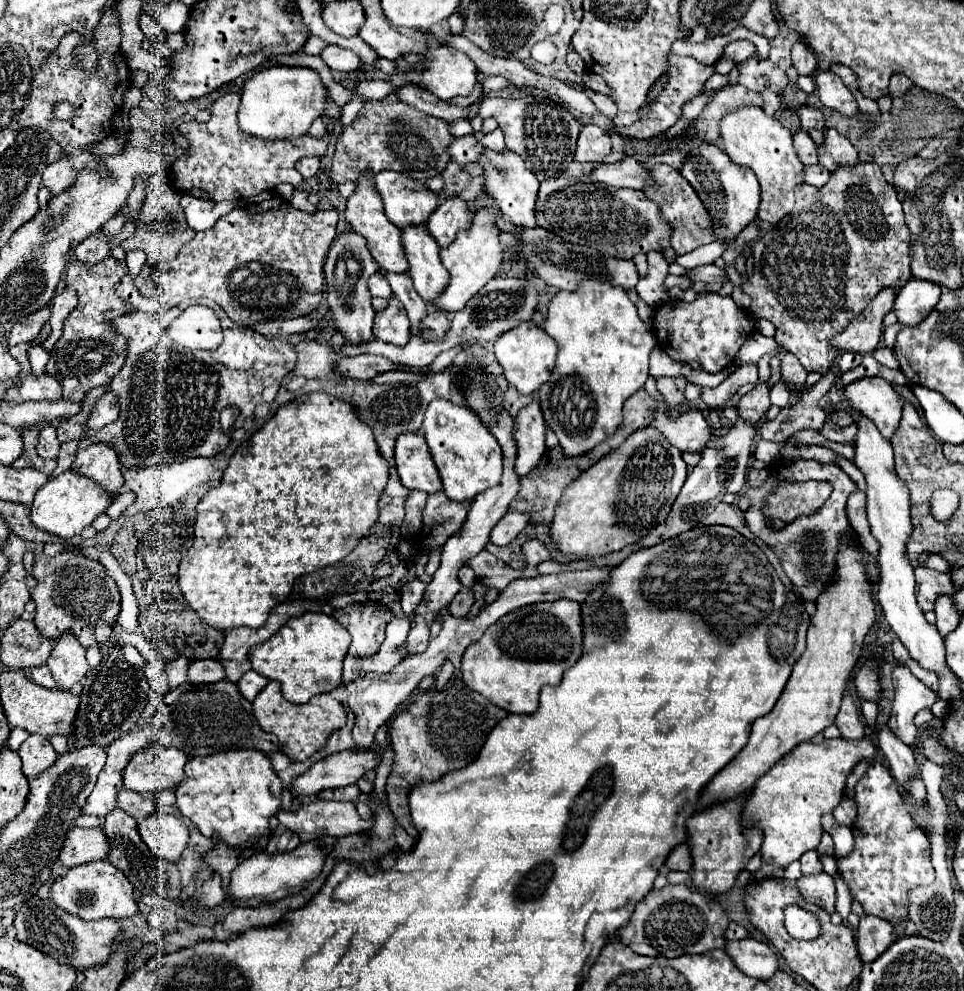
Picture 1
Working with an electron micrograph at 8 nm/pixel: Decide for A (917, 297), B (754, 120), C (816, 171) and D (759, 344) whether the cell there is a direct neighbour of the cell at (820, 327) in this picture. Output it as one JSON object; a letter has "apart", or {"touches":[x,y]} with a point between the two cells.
{"A":{"touches":[905,284]},"B":{"touches":[793,204]},"C":{"touches":[818,186]},"D":{"touches":[780,344]}}

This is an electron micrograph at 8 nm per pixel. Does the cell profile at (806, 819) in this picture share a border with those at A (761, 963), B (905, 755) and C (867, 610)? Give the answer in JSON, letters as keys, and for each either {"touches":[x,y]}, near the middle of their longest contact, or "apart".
{"A":"apart","B":{"touches":[877,748]},"C":{"touches":[778,760]}}

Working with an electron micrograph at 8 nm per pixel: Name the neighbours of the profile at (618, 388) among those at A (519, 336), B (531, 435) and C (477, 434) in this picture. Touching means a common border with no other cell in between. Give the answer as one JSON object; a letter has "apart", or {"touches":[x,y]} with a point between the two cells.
{"A":{"touches":[555,358]},"B":{"touches":[542,411]},"C":"apart"}

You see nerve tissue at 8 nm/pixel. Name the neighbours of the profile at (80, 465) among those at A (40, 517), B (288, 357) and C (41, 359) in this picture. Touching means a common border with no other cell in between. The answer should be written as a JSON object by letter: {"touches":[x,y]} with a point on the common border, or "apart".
{"A":{"touches":[93,481]},"B":{"touches":[108,446]},"C":"apart"}

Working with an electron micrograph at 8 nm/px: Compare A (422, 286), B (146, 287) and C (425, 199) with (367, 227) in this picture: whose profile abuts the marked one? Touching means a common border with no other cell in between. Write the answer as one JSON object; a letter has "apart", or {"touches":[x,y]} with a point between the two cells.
{"A":{"touches":[403,251]},"B":"apart","C":{"touches":[383,206]}}

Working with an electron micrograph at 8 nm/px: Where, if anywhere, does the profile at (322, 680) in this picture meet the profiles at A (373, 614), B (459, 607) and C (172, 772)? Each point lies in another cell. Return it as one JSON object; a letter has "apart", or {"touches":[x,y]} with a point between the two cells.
{"A":{"touches":[345,629]},"B":"apart","C":"apart"}

